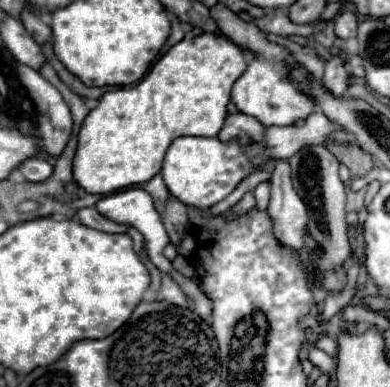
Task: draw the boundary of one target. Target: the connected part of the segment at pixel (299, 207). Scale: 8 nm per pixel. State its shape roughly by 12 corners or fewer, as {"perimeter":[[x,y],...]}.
{"perimeter":[[274,161],[268,215],[282,245],[300,251],[308,207],[288,161]]}

